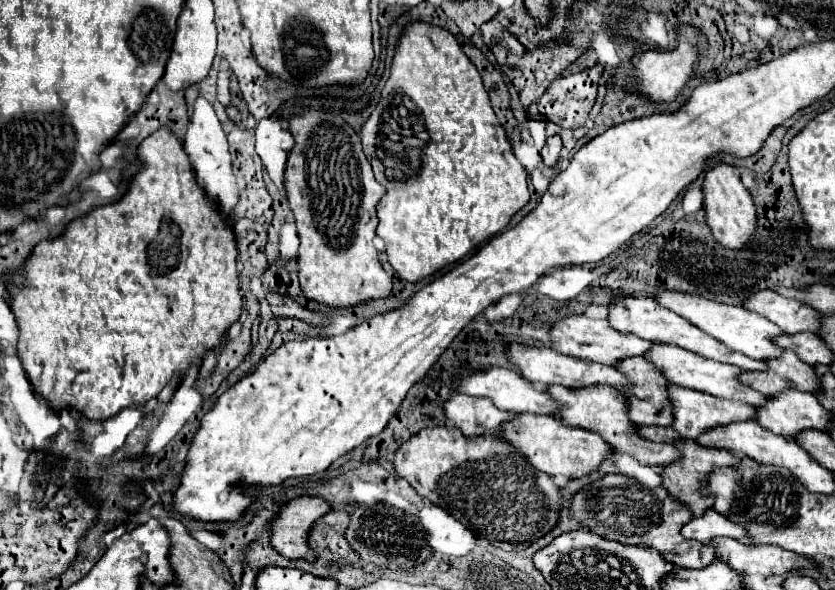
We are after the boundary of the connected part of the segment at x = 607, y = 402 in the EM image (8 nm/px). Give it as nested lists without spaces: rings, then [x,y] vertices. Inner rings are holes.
[[[551,385],[545,391],[549,391],[549,395],[559,401],[561,405],[559,417],[563,423],[601,435],[605,441],[609,441],[609,445],[617,453],[627,453],[635,457],[641,465],[671,465],[673,461],[681,459],[681,451],[677,451],[671,443],[653,443],[643,439],[637,433],[637,425],[633,425],[633,421],[627,417],[629,413],[627,393],[607,385],[591,385],[585,389],[569,389],[561,385]]]

